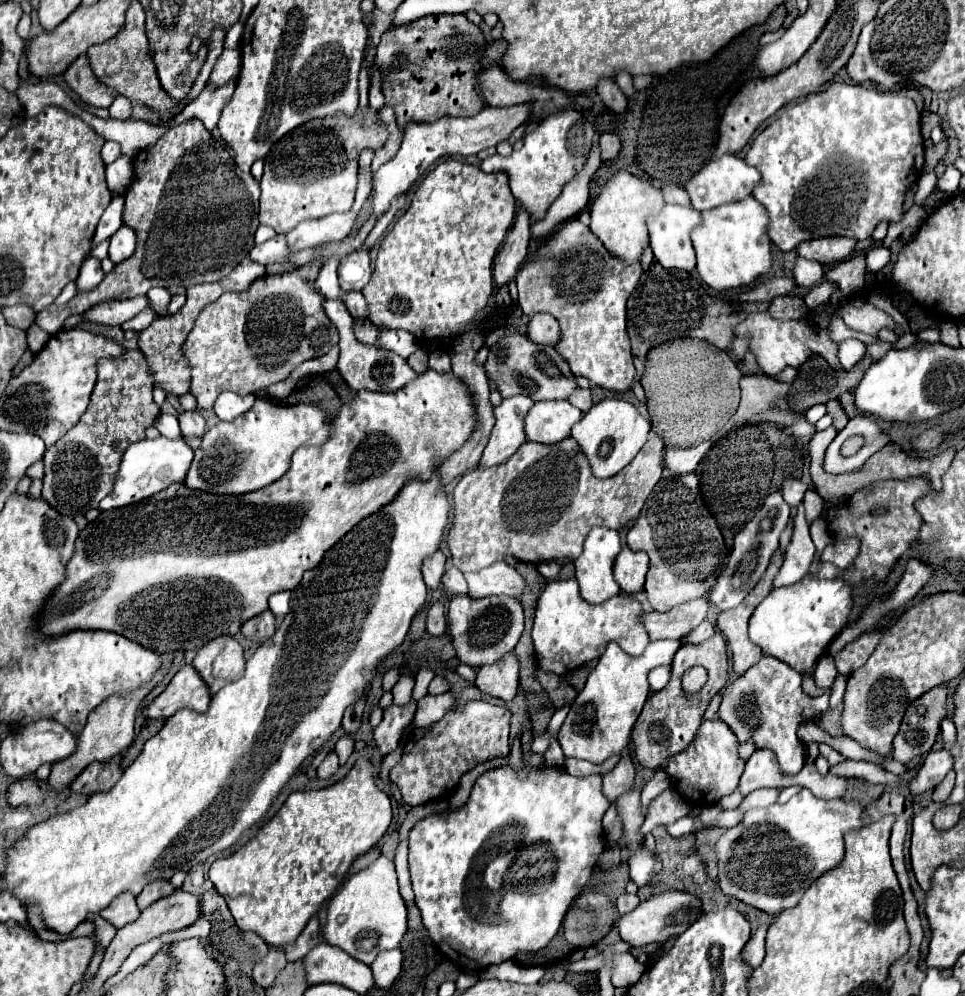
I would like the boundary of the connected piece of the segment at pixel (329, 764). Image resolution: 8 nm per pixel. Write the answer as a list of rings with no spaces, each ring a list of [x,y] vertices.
[[[329,752],[327,758],[317,766],[317,776],[319,778],[329,778],[329,776],[333,776],[337,772],[337,768],[339,768],[337,754],[335,752]]]

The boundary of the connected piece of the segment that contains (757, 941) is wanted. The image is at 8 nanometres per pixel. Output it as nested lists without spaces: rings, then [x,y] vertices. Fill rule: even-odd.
[[[761,926],[745,946],[745,962],[751,964],[753,968],[757,968],[765,958],[765,932],[767,928]]]

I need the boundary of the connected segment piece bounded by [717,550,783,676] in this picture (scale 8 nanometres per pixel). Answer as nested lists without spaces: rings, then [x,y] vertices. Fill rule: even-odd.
[[[775,550],[775,556],[771,556],[771,564],[769,564],[767,572],[763,574],[763,580],[759,580],[759,584],[747,594],[743,604],[719,614],[717,626],[727,638],[727,644],[731,648],[733,672],[737,676],[747,672],[747,668],[757,664],[761,658],[761,648],[757,644],[753,644],[747,636],[747,624],[749,624],[749,618],[751,618],[753,610],[757,608],[757,604],[771,592],[773,578],[779,572],[781,564],[783,564],[783,552]]]

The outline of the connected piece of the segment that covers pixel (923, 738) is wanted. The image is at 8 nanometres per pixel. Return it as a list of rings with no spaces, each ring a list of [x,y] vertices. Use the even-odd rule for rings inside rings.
[[[937,686],[913,700],[901,722],[901,730],[893,740],[893,758],[909,762],[915,756],[927,754],[939,734],[941,720],[947,716],[947,688]]]

